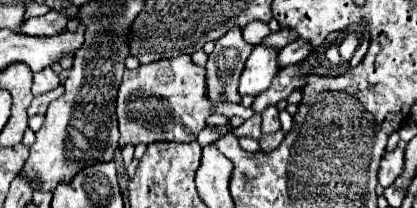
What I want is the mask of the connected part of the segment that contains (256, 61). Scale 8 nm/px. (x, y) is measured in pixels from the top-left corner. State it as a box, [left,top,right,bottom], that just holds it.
[240,46,280,96]

